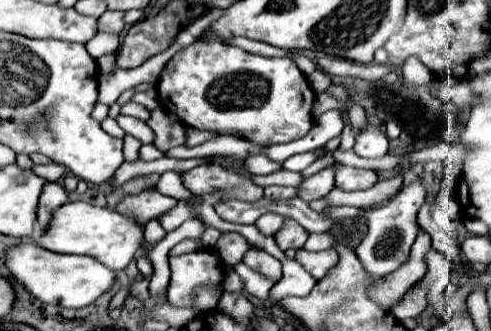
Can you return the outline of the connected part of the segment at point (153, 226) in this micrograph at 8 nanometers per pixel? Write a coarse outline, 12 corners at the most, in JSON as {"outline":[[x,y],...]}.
{"outline":[[157,218],[145,224],[149,244],[161,240],[165,230]]}

